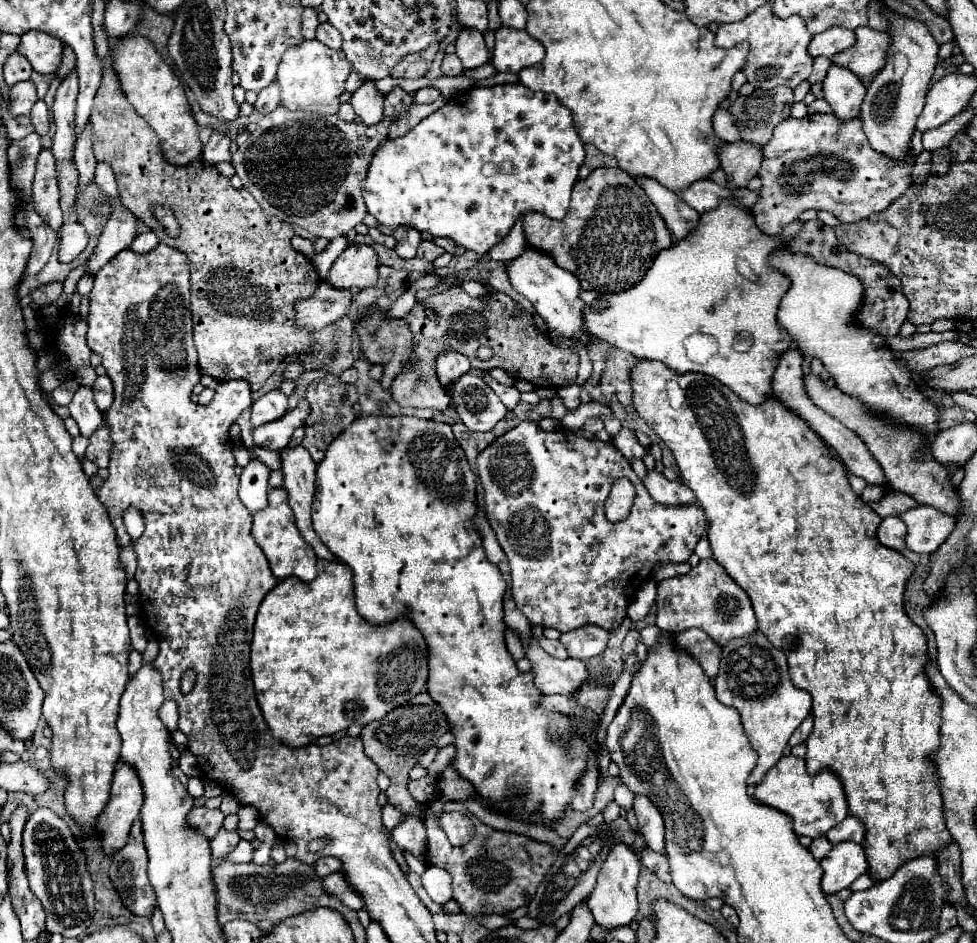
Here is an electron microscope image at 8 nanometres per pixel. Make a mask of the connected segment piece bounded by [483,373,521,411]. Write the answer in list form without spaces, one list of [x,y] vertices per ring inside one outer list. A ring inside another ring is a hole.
[[[483,373],[483,377],[485,377],[485,381],[489,383],[489,387],[499,395],[499,399],[503,401],[503,405],[505,405],[509,411],[513,411],[515,405],[521,401],[521,393],[519,393],[515,387],[511,387],[511,385],[501,385],[501,383],[493,381],[487,373]]]

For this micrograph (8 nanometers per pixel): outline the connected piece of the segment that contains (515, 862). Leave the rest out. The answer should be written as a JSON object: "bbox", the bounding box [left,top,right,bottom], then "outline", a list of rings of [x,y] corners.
{"bbox":[425,801,559,917],"outline":[[[451,801],[445,805],[443,811],[461,811],[467,815],[475,825],[475,835],[465,847],[455,847],[449,843],[445,831],[437,823],[435,813],[427,813],[425,829],[427,829],[427,847],[425,847],[425,861],[427,865],[435,865],[445,869],[453,879],[453,901],[461,907],[461,913],[477,917],[477,915],[507,915],[523,905],[535,895],[539,883],[543,881],[545,873],[557,859],[559,851],[547,843],[497,831],[493,827],[483,825],[475,815],[471,815],[463,803]]]}

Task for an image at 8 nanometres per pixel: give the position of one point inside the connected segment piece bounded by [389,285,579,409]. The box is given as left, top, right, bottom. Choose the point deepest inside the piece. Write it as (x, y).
(463, 324)

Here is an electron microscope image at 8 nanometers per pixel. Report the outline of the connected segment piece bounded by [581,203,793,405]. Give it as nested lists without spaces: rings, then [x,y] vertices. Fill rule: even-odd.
[[[719,203],[715,209],[701,213],[697,231],[687,235],[685,243],[673,243],[669,251],[661,251],[653,259],[653,267],[649,267],[641,283],[619,293],[583,291],[585,327],[597,339],[639,359],[661,361],[677,373],[693,371],[715,377],[751,405],[771,397],[777,399],[771,389],[773,359],[793,343],[791,335],[777,323],[779,303],[791,287],[789,277],[769,265],[769,257],[777,249],[781,249],[781,239],[765,235],[755,225],[749,209],[737,207],[737,203]]]

